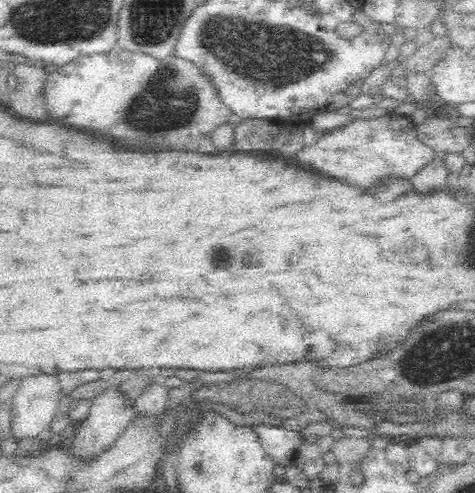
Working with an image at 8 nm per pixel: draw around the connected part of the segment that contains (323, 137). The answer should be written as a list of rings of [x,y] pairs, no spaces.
[[[422,103],[390,107],[384,113],[367,118],[357,114],[355,119],[346,124],[330,128],[319,133],[317,144],[306,148],[302,154],[314,160],[304,160],[298,154],[298,160],[304,164],[312,164],[324,174],[334,178],[344,178],[346,182],[356,182],[358,186],[368,186],[372,178],[382,178],[384,174],[414,176],[424,164],[435,160],[436,154],[423,146],[414,133],[414,124],[422,122],[429,107]]]

